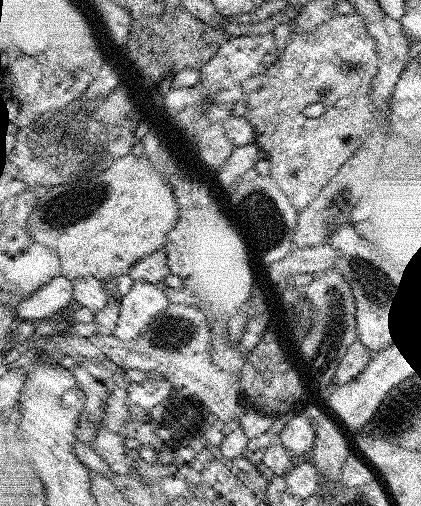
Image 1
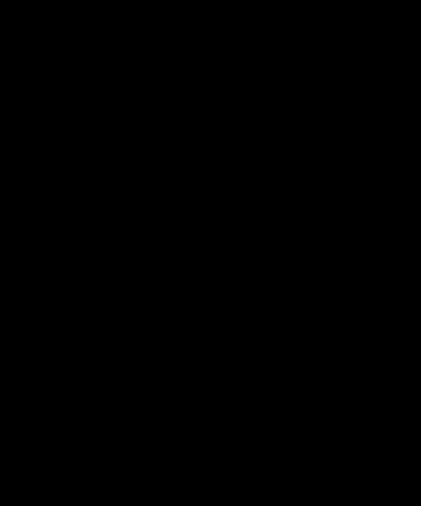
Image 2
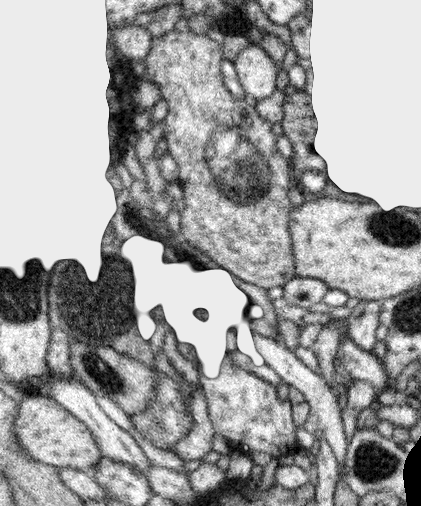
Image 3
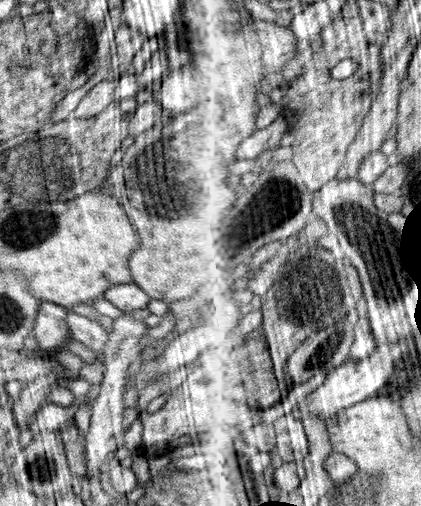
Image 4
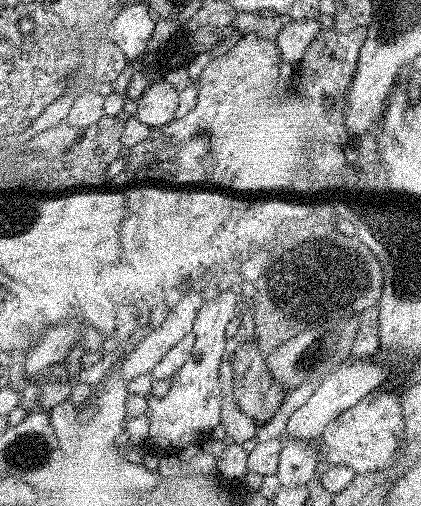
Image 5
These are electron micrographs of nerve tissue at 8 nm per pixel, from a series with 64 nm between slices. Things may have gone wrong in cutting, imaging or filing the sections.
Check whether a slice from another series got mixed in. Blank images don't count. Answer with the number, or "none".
none

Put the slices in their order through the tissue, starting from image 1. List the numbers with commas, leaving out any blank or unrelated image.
1, 4, 5, 3

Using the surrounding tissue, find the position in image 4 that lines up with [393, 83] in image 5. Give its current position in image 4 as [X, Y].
[418, 44]

